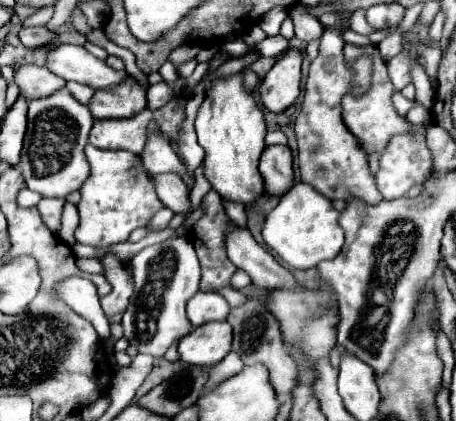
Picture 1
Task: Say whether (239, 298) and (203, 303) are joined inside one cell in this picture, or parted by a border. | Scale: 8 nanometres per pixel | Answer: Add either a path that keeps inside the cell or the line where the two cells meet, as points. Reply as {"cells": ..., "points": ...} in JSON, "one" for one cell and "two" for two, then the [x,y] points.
{"cells":"two","points":[[218,293],[224,296],[224,298],[228,301],[228,304],[230,304],[231,308]]}

